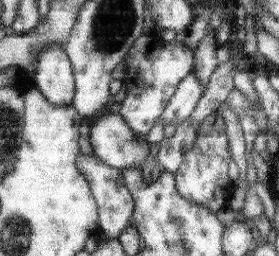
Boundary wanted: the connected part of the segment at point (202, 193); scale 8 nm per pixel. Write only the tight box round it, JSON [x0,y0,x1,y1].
[178,117,238,213]

